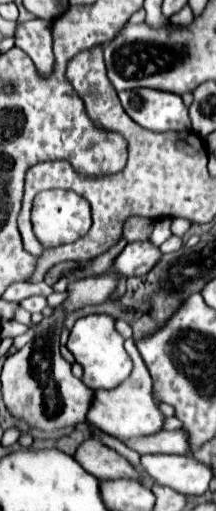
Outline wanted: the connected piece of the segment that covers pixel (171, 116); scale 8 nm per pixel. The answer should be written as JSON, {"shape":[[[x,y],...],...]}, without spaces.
{"shape":[[[132,89],[118,93],[124,111],[144,129],[150,131],[188,131],[188,109],[180,95],[158,89]]]}

